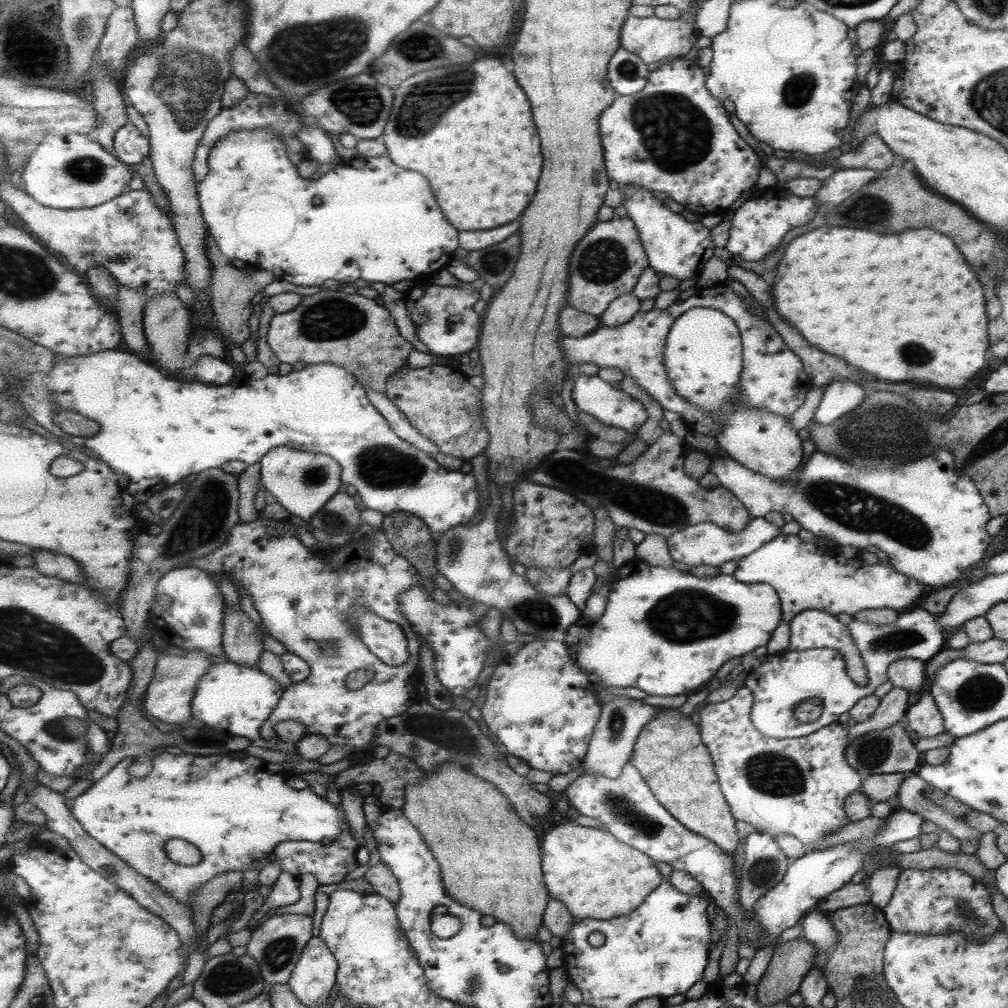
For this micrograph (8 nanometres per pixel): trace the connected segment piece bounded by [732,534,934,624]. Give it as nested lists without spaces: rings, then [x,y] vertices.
[[[780,534],[756,552],[736,561],[739,564],[732,574],[733,577],[740,582],[766,583],[772,586],[781,601],[781,616],[788,624],[796,614],[810,609],[833,615],[844,612],[852,616],[864,609],[894,609],[899,613],[906,609],[920,607],[922,598],[934,590],[928,584],[916,582],[912,576],[898,572],[885,562],[870,565],[860,556],[846,558],[836,549],[825,549],[816,544],[816,540],[810,543],[803,542],[797,534]]]

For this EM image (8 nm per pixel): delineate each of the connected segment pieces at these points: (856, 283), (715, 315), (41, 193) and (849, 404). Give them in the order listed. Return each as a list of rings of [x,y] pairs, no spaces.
[[[822,226],[816,230],[810,230],[790,242],[790,246],[784,252],[784,258],[778,266],[778,274],[774,278],[774,298],[776,298],[776,308],[778,312],[788,318],[800,332],[802,336],[814,344],[816,348],[844,358],[848,364],[864,368],[864,372],[874,374],[878,380],[890,380],[890,382],[918,382],[928,388],[960,388],[964,382],[968,382],[982,366],[984,366],[984,356],[986,348],[990,346],[988,342],[988,316],[984,310],[984,294],[982,286],[978,284],[974,272],[958,252],[958,248],[952,244],[952,240],[936,230],[930,228],[916,228],[916,230],[906,230],[900,234],[874,234],[870,230],[860,230],[860,228],[838,228],[838,226]]]
[[[692,308],[675,323],[668,336],[665,366],[668,369],[670,385],[679,392],[679,396],[687,399],[687,402],[696,404],[704,408],[704,412],[716,414],[720,418],[720,424],[724,429],[720,429],[716,440],[718,446],[723,448],[730,458],[742,463],[749,470],[768,475],[772,479],[788,477],[801,464],[802,448],[805,443],[798,437],[798,431],[792,427],[788,418],[746,405],[740,387],[740,374],[743,368],[742,350],[741,335],[729,315],[712,308]]]
[[[80,133],[48,135],[41,140],[23,172],[25,188],[34,198],[62,210],[89,209],[114,201],[129,190],[135,176],[130,164],[112,154],[94,136]]]
[[[832,381],[822,394],[822,400],[814,412],[811,422],[832,424],[844,414],[854,410],[864,402],[867,390],[852,381]]]

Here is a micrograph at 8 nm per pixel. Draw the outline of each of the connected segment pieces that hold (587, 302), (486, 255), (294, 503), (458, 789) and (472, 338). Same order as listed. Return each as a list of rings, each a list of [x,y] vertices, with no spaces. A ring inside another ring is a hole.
[[[616,216],[609,221],[598,221],[592,232],[584,238],[584,242],[580,242],[580,246],[576,248],[576,258],[572,258],[572,306],[574,308],[602,317],[616,298],[635,292],[642,273],[651,265],[642,234],[637,226],[638,224],[629,216],[625,218]]]
[[[516,234],[502,244],[494,244],[486,248],[486,252],[482,249],[470,251],[465,263],[478,271],[488,284],[504,286],[514,276],[514,270],[522,256],[522,244],[524,244],[522,234]],[[484,262],[486,262],[486,270],[484,270]]]
[[[280,446],[271,450],[261,462],[263,465],[263,488],[269,490],[273,499],[278,500],[292,515],[306,520],[311,526],[316,514],[340,493],[342,464],[328,454],[305,452],[291,446]]]
[[[458,763],[438,765],[434,773],[428,774],[422,782],[408,785],[406,803],[403,807],[407,818],[419,828],[420,833],[432,848],[436,858],[440,858],[444,872],[443,880],[448,892],[462,904],[490,914],[497,921],[506,922],[523,940],[538,940],[538,928],[545,924],[545,916],[550,904],[546,872],[542,864],[542,844],[538,832],[522,820],[510,798],[500,787],[488,780],[482,780],[472,770]]]
[[[430,283],[411,289],[406,294],[406,305],[420,340],[436,355],[454,356],[464,360],[472,348],[478,346],[482,335],[482,320],[474,310],[474,304],[480,300],[480,290],[474,287],[463,289]],[[454,316],[462,316],[466,320],[462,320],[462,324],[452,324]]]

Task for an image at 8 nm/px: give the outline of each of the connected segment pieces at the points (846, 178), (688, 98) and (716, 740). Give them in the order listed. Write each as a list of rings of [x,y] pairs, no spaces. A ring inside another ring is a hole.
[[[836,168],[830,177],[822,181],[820,189],[816,192],[814,198],[818,198],[824,204],[838,206],[844,202],[848,196],[860,190],[876,177],[880,177],[882,171],[856,168]]]
[[[678,58],[674,62],[661,64],[657,69],[651,71],[648,86],[642,92],[630,96],[621,95],[614,101],[612,108],[604,112],[604,118],[602,118],[602,122],[604,122],[604,148],[607,151],[607,168],[611,178],[620,183],[622,187],[626,185],[642,185],[654,190],[667,192],[667,195],[676,200],[676,202],[683,204],[691,212],[700,216],[711,210],[725,211],[736,200],[739,200],[744,190],[756,185],[758,172],[762,170],[762,164],[760,164],[760,158],[756,156],[756,152],[738,136],[738,132],[730,124],[728,114],[722,108],[722,101],[708,90],[707,82],[704,82],[704,69],[697,58]]]
[[[740,687],[729,700],[707,703],[702,707],[701,728],[708,750],[716,754],[716,770],[723,794],[731,808],[731,814],[740,821],[748,822],[756,831],[776,837],[788,834],[804,845],[820,845],[827,837],[836,835],[849,824],[845,801],[849,794],[859,790],[863,778],[846,762],[845,750],[849,729],[838,722],[829,724],[808,736],[800,738],[770,738],[763,735],[751,721],[755,696],[750,688]]]

